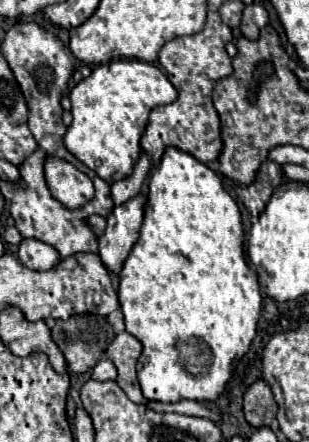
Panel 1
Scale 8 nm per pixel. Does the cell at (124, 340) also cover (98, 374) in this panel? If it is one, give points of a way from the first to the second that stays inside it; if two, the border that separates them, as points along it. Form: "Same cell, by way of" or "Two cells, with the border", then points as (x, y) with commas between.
Two cells, with the border (105, 356), (108, 356), (113, 361), (113, 364), (115, 364), (115, 366), (117, 367), (118, 376), (116, 381)

